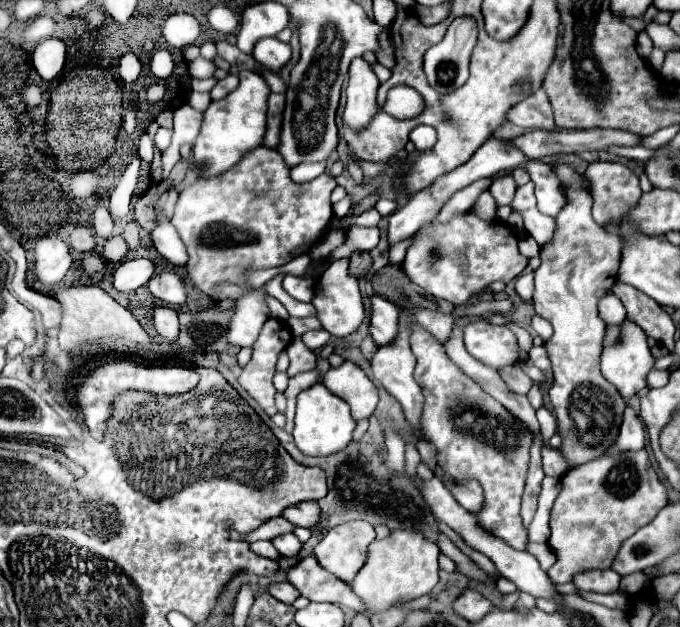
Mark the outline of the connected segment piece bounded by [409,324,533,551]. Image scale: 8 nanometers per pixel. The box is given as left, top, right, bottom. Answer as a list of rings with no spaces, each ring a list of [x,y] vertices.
[[[413,324],[409,328],[409,342],[417,358],[415,380],[425,396],[421,434],[435,442],[439,466],[451,480],[479,480],[485,498],[483,508],[476,513],[480,524],[515,550],[525,551],[529,538],[520,512],[533,438],[531,432],[497,400],[485,394],[479,384],[465,376],[455,362],[449,360],[443,342],[431,332]]]

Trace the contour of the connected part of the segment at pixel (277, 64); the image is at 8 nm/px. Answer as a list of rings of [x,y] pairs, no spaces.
[[[261,38],[253,48],[253,58],[265,68],[279,72],[291,60],[291,46],[277,38]]]

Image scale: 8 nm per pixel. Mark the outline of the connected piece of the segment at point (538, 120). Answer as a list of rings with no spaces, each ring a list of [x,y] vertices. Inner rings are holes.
[[[539,88],[535,94],[527,96],[517,106],[513,106],[507,112],[507,120],[521,128],[535,128],[535,130],[545,130],[545,132],[557,130],[549,100],[543,88]]]

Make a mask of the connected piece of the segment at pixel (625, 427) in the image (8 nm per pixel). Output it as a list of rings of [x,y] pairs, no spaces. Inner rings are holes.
[[[627,406],[625,414],[623,414],[623,424],[619,428],[619,436],[613,442],[613,448],[609,452],[617,454],[617,452],[625,452],[625,450],[641,450],[643,446],[645,446],[643,424],[637,418],[635,410]]]

